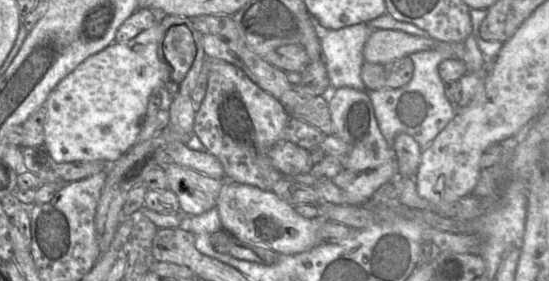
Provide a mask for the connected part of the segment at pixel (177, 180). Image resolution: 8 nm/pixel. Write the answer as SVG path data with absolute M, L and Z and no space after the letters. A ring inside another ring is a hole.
M176 163L164 170L167 189L176 195L181 212L187 215L200 215L216 207L225 179L212 178Z

